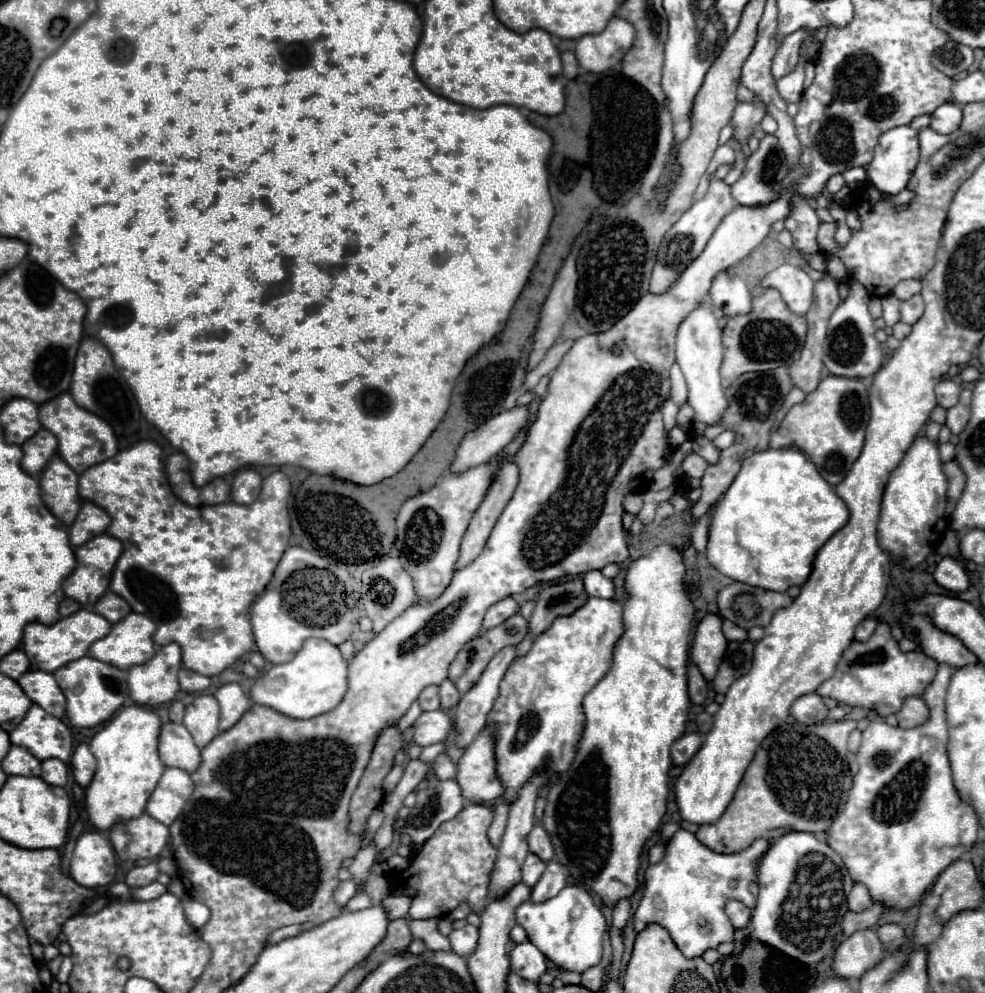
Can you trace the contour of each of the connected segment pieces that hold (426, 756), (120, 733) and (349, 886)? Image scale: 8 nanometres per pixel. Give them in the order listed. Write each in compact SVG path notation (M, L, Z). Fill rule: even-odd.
M437 743L437 745L427 745L423 747L423 753L421 753L421 759L423 761L435 761L439 753L445 751L445 743Z
M123 707L95 737L89 747L97 759L97 771L85 789L85 805L89 821L97 829L109 829L117 821L129 821L145 811L149 795L153 793L165 765L157 753L161 731L161 717L147 707Z
M343 881L335 891L335 901L339 907L343 907L353 895L355 895L355 881Z

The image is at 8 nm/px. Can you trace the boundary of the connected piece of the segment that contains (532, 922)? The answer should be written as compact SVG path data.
M567 885L561 889L561 893L557 893L557 897L543 903L533 903L531 899L523 901L515 909L515 921L527 931L529 941L537 945L537 949L541 949L549 961L565 971L583 973L601 961L601 937L607 929L607 921L591 893L581 885Z

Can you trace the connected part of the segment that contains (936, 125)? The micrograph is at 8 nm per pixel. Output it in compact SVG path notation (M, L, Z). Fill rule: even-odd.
M943 103L931 113L931 129L937 133L951 133L961 123L961 105L957 103Z

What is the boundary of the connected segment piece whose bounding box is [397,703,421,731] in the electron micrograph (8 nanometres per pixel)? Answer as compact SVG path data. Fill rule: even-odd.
M413 703L413 707L403 715L403 719L397 723L397 727L401 729L401 731L405 731L409 725L413 725L415 721L417 721L417 717L421 715L421 707L417 705L417 703Z

